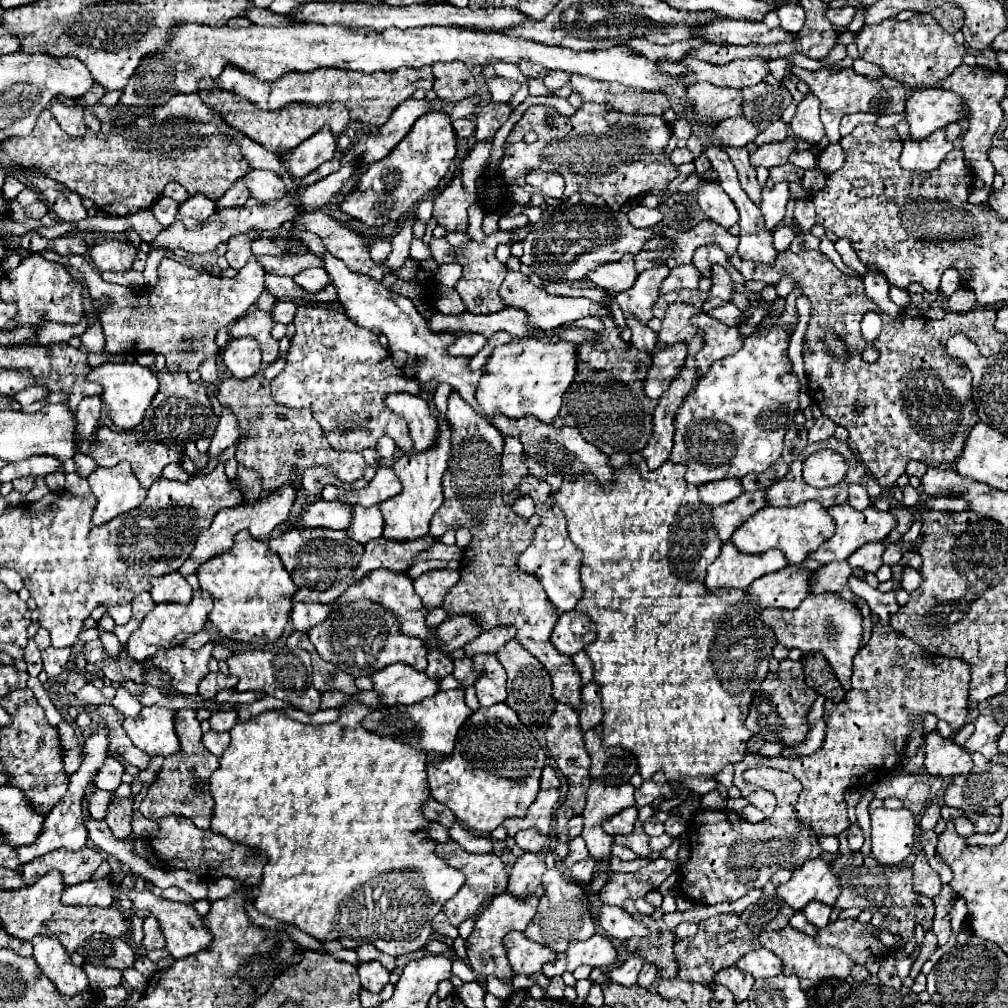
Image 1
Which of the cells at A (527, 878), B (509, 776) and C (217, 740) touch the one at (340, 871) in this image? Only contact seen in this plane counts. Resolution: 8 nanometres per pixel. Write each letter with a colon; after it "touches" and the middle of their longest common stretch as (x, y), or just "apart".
A: apart
B: touches (426, 778)
C: touches (227, 746)

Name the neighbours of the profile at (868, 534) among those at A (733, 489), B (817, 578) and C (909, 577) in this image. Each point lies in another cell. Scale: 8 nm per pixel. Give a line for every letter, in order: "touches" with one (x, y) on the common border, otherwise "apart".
A: apart
B: touches (834, 562)
C: apart

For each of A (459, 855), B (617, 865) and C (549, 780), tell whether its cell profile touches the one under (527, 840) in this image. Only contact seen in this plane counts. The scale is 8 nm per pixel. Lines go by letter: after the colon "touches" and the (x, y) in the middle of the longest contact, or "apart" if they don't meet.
A: apart
B: apart
C: apart

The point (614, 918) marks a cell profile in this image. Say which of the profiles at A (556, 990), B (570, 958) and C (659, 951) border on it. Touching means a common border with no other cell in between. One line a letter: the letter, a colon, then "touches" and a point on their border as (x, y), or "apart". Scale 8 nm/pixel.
A: apart
B: touches (604, 934)
C: touches (640, 936)

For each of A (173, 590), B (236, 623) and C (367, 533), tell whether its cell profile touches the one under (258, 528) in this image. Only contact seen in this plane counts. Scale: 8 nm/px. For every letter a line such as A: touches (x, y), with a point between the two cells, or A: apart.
A: touches (181, 574)
B: touches (231, 546)
C: apart

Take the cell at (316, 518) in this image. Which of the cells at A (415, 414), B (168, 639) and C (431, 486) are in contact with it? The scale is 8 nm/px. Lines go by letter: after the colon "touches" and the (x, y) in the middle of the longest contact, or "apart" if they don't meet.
A: apart
B: apart
C: apart

